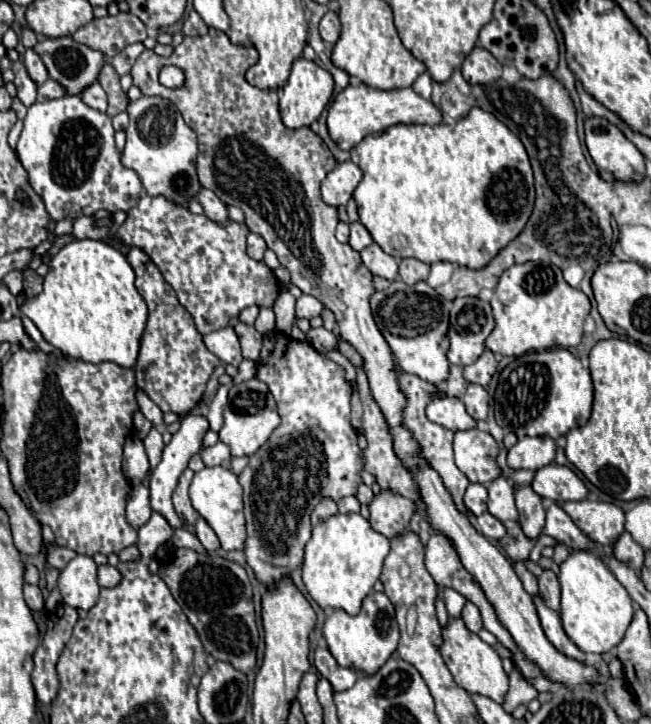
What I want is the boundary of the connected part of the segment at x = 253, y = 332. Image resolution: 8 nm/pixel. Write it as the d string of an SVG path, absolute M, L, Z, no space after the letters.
M237 323L235 331L237 331L239 341L241 341L243 357L251 359L251 361L257 361L259 353L261 353L261 347L263 347L263 335L255 327L245 325L245 323Z

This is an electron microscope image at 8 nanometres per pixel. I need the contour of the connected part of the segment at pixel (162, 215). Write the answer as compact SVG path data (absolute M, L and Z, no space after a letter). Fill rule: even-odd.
M141 195L139 203L127 213L127 221L117 227L117 237L129 247L143 249L159 267L165 281L175 289L179 303L191 313L201 335L227 327L229 319L245 307L273 307L279 297L279 281L263 263L247 255L247 225L217 225L205 215L193 215L187 207L169 205L165 197Z

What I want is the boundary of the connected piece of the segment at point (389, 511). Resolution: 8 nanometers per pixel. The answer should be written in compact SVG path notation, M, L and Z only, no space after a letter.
M381 489L381 493L375 495L373 501L369 503L369 511L371 511L369 517L371 527L391 539L405 531L415 513L415 505L413 501L409 501L399 493Z

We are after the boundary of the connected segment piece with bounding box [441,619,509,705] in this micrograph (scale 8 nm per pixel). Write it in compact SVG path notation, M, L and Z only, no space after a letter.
M449 619L447 629L443 629L441 653L445 657L445 663L455 679L455 683L459 687L463 687L469 695L483 695L483 697L493 699L499 705L505 701L505 695L509 689L509 677L503 671L501 657L497 655L497 651L491 645L483 643L479 639L479 635L471 633L461 619Z

